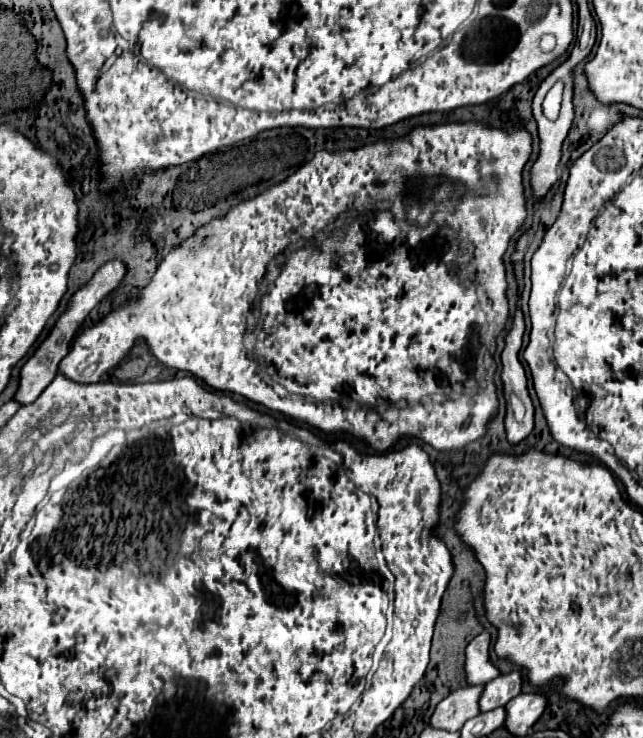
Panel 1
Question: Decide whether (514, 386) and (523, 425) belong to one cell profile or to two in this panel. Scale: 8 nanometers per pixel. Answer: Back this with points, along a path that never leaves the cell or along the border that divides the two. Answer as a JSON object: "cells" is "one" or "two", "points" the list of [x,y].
{"cells":"one","points":[[529,408],[525,424]]}

